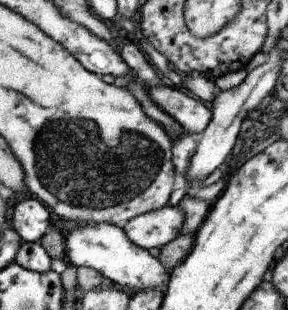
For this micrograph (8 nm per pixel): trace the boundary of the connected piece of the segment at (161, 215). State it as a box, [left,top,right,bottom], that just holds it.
[122,204,185,250]

